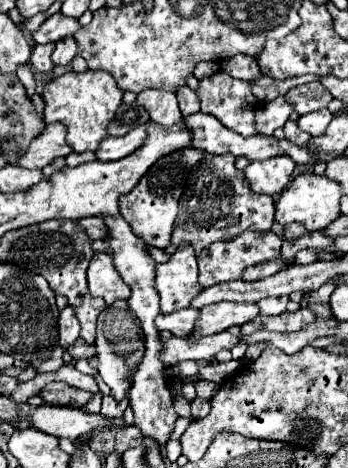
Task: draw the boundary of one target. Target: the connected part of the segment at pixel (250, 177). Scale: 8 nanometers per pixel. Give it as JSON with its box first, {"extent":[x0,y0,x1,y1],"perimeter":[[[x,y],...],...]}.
{"extent":[245,155,295,197],"perimeter":[[[281,155],[265,161],[251,161],[249,167],[245,169],[245,175],[253,191],[277,197],[291,181],[293,169],[295,169],[293,159]]]}

